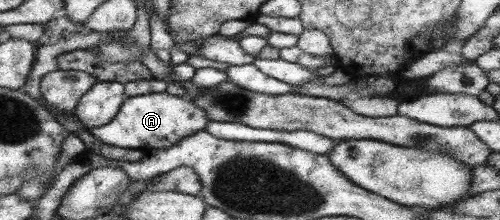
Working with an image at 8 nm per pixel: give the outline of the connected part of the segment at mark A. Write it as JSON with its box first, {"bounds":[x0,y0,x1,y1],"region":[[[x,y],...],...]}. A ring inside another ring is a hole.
{"bounds":[88,92,208,151],"region":[[[165,92],[146,93],[126,98],[114,119],[104,126],[90,128],[88,131],[104,146],[145,151],[167,149],[180,139],[203,131],[208,121],[206,113],[185,97],[176,97]]]}

